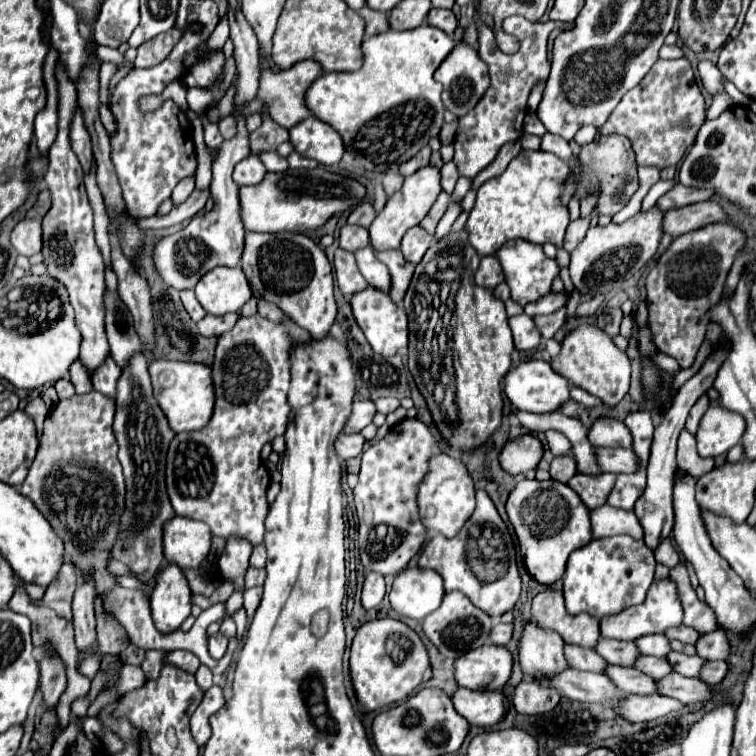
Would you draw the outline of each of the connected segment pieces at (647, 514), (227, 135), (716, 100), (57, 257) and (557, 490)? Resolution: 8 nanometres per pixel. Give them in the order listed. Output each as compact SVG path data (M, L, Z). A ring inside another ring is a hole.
M714 351L702 365L702 369L682 385L682 389L678 391L672 407L666 411L668 415L664 415L662 423L658 423L656 431L654 431L654 441L652 441L652 451L650 451L650 459L648 459L648 485L644 495L636 501L636 515L640 519L640 525L644 529L644 543L650 549L656 549L658 543L662 539L666 539L672 533L672 525L674 525L674 509L672 509L672 483L674 483L674 473L676 473L676 441L678 435L686 423L686 417L690 413L690 407L698 401L700 395L704 395L714 379L716 379L716 371L720 369L720 363L724 363L724 355L720 355L720 351Z
M228 115L220 121L220 133L224 135L224 139L232 139L236 135L236 119L232 115Z
M727 93L717 94L712 99L712 105L707 109L706 120L718 117L723 111L733 105L732 99Z
M58 59L56 65L56 85L58 85L58 133L54 145L49 150L49 168L46 183L52 193L52 207L42 219L44 229L44 263L48 275L56 277L66 285L70 293L70 303L76 311L76 325L82 333L80 363L86 367L88 375L96 371L110 355L106 331L104 331L104 261L102 253L94 241L92 207L86 197L82 167L68 143L68 123L72 123L72 111L76 111L76 87L68 75L64 75L64 65Z
M520 481L508 501L506 515L516 531L520 553L524 557L524 565L528 573L544 585L556 583L564 571L566 561L574 549L584 547L590 535L590 509L580 503L580 497L560 481Z

